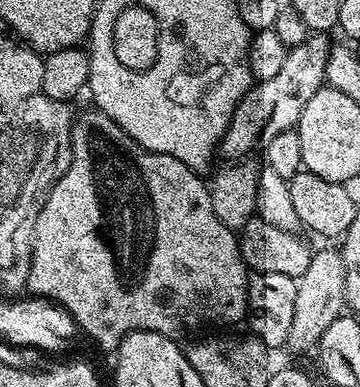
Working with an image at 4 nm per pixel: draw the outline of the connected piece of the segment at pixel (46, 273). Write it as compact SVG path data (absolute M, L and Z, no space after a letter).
M90 108L76 115L73 124L73 159L66 170L60 171L54 182L33 229L33 259L29 265L29 276L25 279L24 289L38 294L41 298L50 298L53 302L65 306L65 310L77 321L77 326L101 350L116 351L129 333L133 330L150 330L171 339L177 334L189 330L192 326L233 326L244 319L247 314L247 288L249 279L247 267L241 259L241 244L238 235L215 216L215 208L211 208L209 186L201 179L202 175L193 170L183 160L175 160L175 156L167 156L159 152L151 152L140 146L134 138L127 136L111 116L107 116L96 108Z

